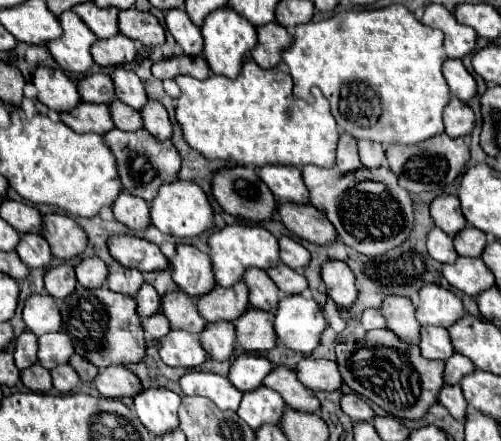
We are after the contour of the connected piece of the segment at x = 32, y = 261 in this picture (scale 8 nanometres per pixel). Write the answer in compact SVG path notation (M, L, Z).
M23 234L17 254L29 268L47 268L53 258L51 248L41 234Z

